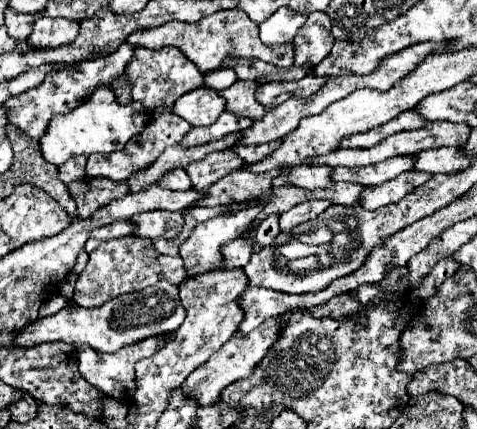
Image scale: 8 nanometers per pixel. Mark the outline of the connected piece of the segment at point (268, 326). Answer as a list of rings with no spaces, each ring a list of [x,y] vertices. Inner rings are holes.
[[[291,312],[289,314],[283,314],[283,316],[275,316],[275,318],[267,318],[259,328],[255,328],[251,334],[243,336],[241,332],[237,332],[231,342],[227,342],[227,346],[223,346],[223,350],[219,350],[219,354],[215,354],[215,358],[209,358],[203,366],[195,368],[189,376],[187,376],[187,382],[183,382],[183,388],[187,394],[193,394],[199,404],[211,404],[215,400],[219,400],[217,396],[221,394],[221,390],[237,380],[243,380],[243,378],[249,378],[253,374],[253,368],[263,360],[263,356],[269,352],[269,348],[281,338],[281,330],[287,322],[287,318],[291,318]]]

